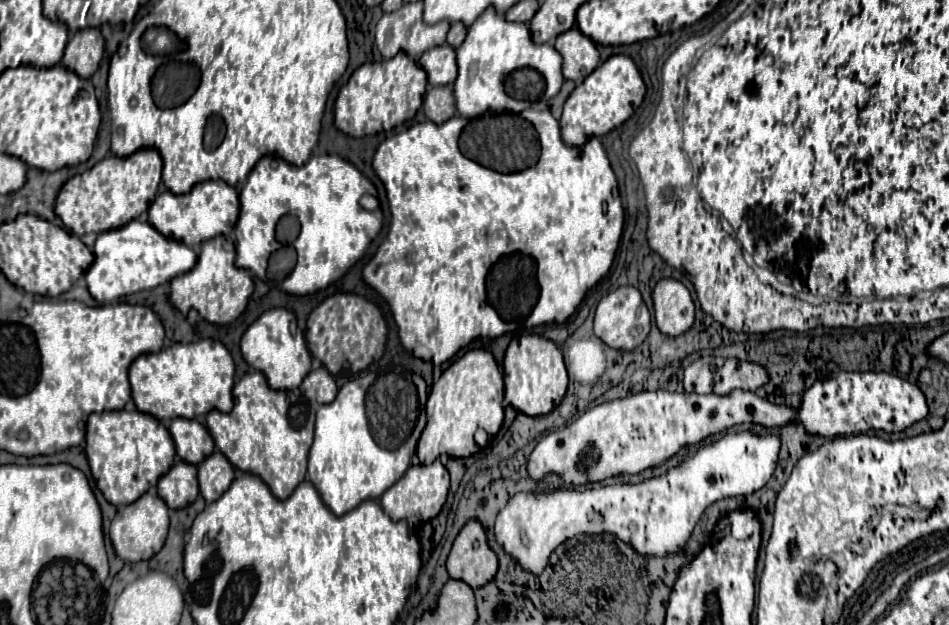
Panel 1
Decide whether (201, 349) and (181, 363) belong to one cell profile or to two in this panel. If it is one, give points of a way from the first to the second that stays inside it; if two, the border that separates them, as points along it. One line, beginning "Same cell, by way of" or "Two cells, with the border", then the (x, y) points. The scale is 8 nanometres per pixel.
Same cell, by way of (186, 359)

